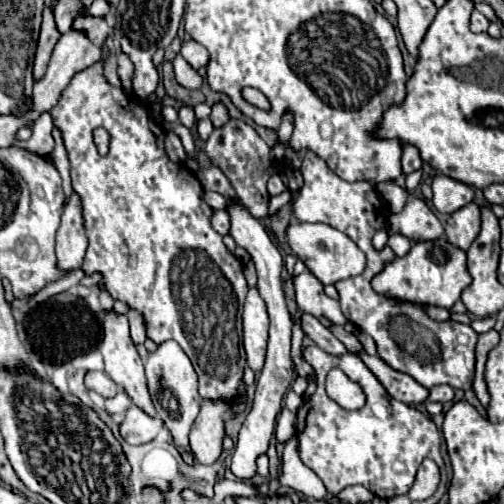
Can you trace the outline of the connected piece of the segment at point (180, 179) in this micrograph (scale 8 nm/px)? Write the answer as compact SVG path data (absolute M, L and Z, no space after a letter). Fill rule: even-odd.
M97 61L93 67L87 67L85 71L79 71L77 75L73 75L69 87L61 93L61 99L57 101L57 107L53 107L51 115L53 115L53 123L55 127L61 131L63 135L63 143L65 149L69 153L69 161L71 161L71 179L73 179L73 191L79 195L81 199L81 209L83 209L83 219L85 219L85 233L89 239L89 247L83 259L83 271L85 275L93 275L99 273L101 281L99 287L105 289L115 301L123 301L129 305L129 309L135 309L137 313L143 315L145 319L145 327L147 327L147 337L151 341L155 341L157 345L173 339L181 345L181 349L187 353L187 357L191 359L195 373L199 377L199 395L203 399L209 401L225 401L231 405L231 413L233 415L241 415L247 407L247 391L243 385L243 369L247 367L247 359L245 359L245 351L241 351L243 347L243 325L241 325L241 315L243 315L243 301L247 295L247 281L243 275L243 263L225 247L223 237L211 227L211 213L213 209L203 201L203 187L197 181L197 177L187 169L185 163L173 163L163 147L165 141L165 131L163 127L155 121L155 117L151 115L149 107L145 105L145 111L131 111L131 95L127 95L121 87L113 87L105 75L103 75L103 61ZM95 127L105 127L111 135L111 143L109 143L109 153L105 157L101 157L97 153L97 147L93 145L93 135L91 131Z

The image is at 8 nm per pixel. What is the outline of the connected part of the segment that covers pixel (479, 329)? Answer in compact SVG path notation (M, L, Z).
M491 316L485 319L472 321L471 327L477 334L482 334L492 329L495 326L495 323L496 317Z

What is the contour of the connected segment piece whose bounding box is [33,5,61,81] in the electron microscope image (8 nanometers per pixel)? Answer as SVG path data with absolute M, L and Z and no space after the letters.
M45 5L45 9L43 9L43 23L41 23L41 35L39 35L37 53L35 53L35 67L33 67L35 81L39 81L45 75L51 51L53 51L53 47L55 47L59 37L61 37L61 33L57 31L57 25L55 25L53 7Z

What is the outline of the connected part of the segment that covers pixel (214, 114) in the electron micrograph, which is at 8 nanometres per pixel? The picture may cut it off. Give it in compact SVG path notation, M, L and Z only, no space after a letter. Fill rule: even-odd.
M215 103L213 105L213 111L211 111L211 121L215 127L221 127L229 121L229 115L227 115L227 109L221 105L221 103Z

